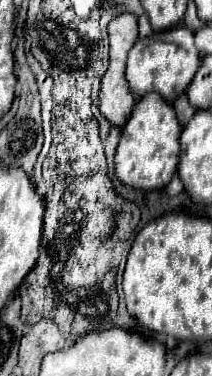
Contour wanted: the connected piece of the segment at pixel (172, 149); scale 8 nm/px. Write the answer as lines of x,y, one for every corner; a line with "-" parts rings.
155,92
143,96
135,104
129,122
123,126
121,140
115,150
117,178
125,186
131,186
137,190
165,188
177,170
179,136
181,136
181,124
175,116
175,110
161,96
155,96

